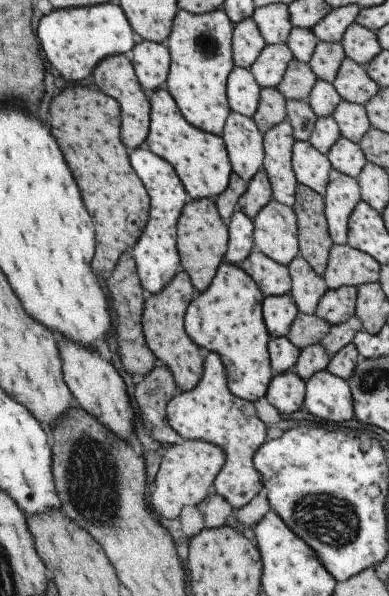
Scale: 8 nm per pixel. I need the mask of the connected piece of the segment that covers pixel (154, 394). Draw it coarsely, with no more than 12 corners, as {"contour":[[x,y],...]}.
{"contour":[[160,363],[135,385],[140,417],[161,443],[184,441],[167,420],[180,392]]}

